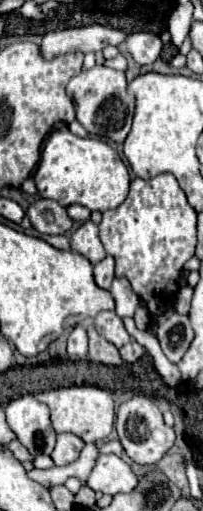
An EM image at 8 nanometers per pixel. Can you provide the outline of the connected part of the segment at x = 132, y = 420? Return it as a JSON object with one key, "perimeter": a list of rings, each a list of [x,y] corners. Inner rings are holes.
{"perimeter":[[[133,396],[119,406],[115,428],[125,448],[125,454],[137,464],[157,464],[175,444],[173,428],[163,422],[163,414],[157,404],[145,396]]]}

